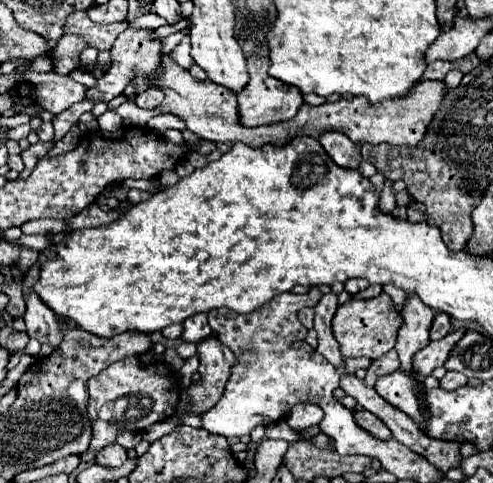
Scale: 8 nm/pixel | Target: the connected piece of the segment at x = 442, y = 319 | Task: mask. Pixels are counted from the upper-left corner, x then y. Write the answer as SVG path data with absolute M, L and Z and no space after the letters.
M438 313L434 323L432 323L432 329L430 329L430 337L432 339L442 339L444 335L450 333L450 317L444 315L444 313Z

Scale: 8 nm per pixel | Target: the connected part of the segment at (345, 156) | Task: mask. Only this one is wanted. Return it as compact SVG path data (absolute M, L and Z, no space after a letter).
M320 135L318 141L334 159L334 163L338 163L340 167L358 169L358 163L362 161L360 147L354 145L346 135Z

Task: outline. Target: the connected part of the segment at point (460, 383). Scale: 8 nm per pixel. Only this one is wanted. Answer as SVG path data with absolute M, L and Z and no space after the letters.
M448 371L442 379L440 379L440 387L442 389L460 389L460 387L464 387L468 383L468 379L466 379L466 375L462 375L462 373L456 373L456 371Z

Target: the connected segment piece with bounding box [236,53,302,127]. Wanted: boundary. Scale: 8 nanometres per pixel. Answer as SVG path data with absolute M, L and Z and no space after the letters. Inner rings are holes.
M252 53L250 57L246 57L248 63L248 73L250 73L250 81L248 85L236 93L238 97L238 113L240 113L240 125L244 127L258 127L258 125L268 125L268 123L278 123L278 121L288 121L296 115L298 107L302 105L302 93L298 91L298 87L290 87L274 77L270 77L264 67L258 69L258 53ZM286 105L288 111L286 113L278 113L274 111L276 107Z

